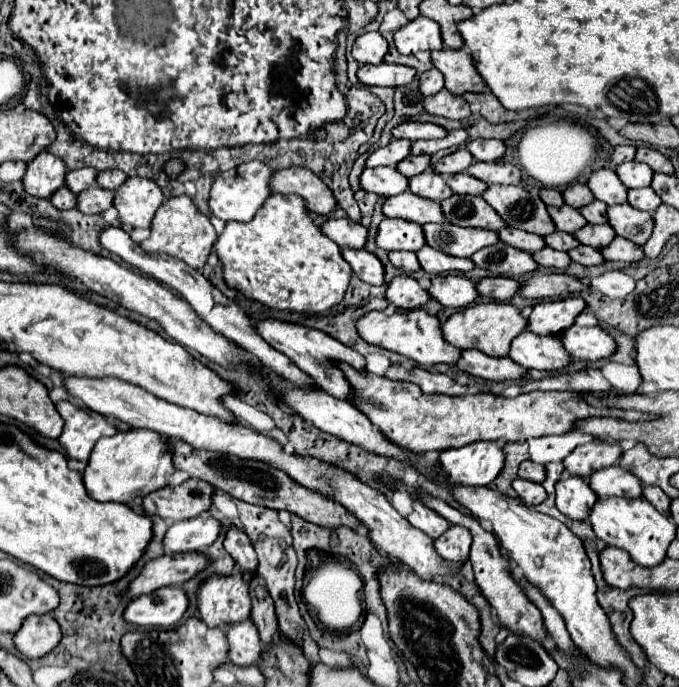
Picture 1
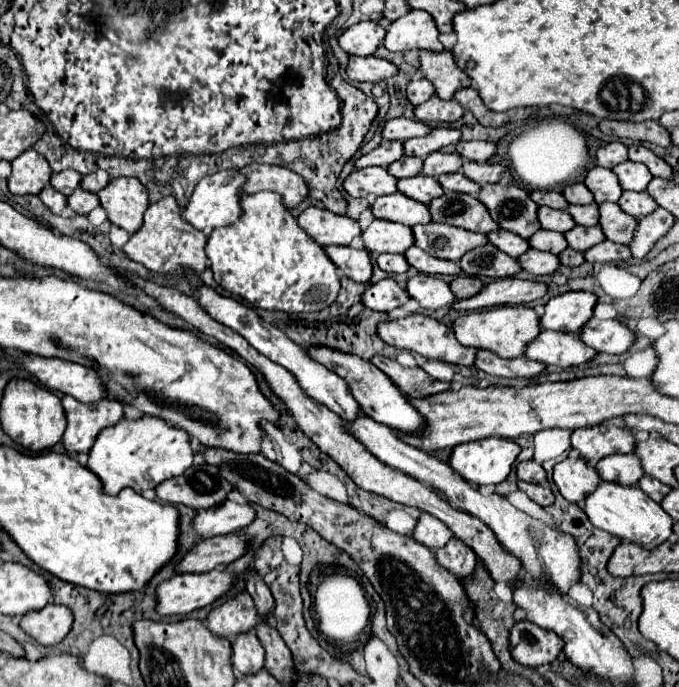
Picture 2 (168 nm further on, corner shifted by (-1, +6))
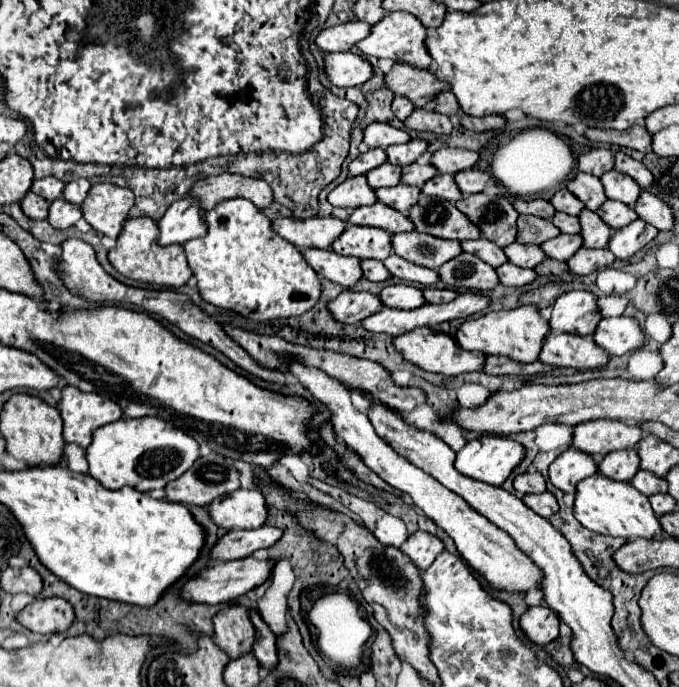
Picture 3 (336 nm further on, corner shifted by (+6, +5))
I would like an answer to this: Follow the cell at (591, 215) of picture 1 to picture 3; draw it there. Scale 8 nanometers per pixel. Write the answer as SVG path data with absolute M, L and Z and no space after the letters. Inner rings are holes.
M555 212L555 216L551 220L565 234L579 234L581 232L581 224L579 224L579 218L577 216L569 216L565 212Z

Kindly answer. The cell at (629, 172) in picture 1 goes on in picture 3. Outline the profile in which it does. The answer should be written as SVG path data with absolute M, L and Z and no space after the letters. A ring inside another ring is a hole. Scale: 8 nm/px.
M619 170L605 172L601 176L601 182L603 182L607 198L611 198L611 200L619 200L619 202L633 206L633 202L637 202L637 198L639 198L641 188L637 186L637 182L633 182L633 178L621 174Z

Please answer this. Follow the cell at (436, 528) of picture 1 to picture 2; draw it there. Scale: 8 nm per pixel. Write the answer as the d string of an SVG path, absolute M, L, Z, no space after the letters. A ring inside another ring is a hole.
M422 513L420 521L416 523L416 529L414 529L412 537L418 543L426 545L428 549L440 549L452 539L452 531L446 529L446 525L442 521L436 521L436 517L432 517L428 513Z

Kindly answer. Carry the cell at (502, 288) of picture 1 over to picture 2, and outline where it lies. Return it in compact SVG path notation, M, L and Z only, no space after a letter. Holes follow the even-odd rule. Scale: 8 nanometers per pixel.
M464 275L464 277L452 279L450 287L452 287L452 293L454 293L456 299L468 299L482 289L482 281L476 279L476 277L466 277Z

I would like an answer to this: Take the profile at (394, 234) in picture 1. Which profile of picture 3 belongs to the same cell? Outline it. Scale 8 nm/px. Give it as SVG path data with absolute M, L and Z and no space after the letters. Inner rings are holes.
M349 226L331 246L337 254L355 256L359 260L385 260L393 252L393 236L381 228Z

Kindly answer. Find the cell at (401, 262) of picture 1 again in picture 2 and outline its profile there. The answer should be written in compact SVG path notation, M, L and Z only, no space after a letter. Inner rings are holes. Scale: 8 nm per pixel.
M384 253L384 255L378 255L376 263L386 273L406 273L408 271L408 263L406 263L406 259L402 255Z

